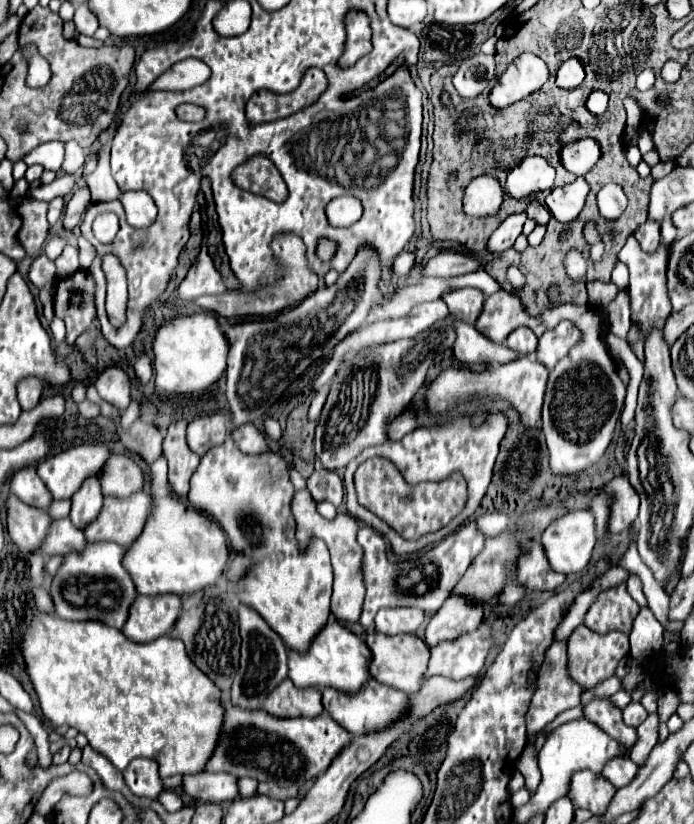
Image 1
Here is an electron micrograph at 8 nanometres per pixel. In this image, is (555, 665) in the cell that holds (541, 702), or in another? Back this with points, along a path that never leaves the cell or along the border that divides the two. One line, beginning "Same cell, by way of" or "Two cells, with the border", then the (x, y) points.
Same cell, by way of (550, 686)

